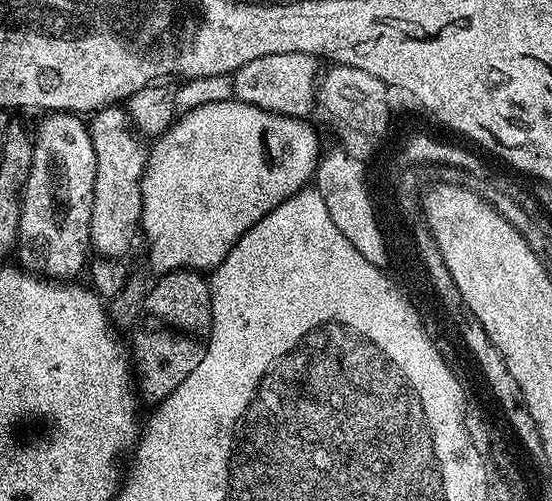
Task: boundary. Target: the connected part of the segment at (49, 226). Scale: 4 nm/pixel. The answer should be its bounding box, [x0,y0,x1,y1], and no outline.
[17,112,95,280]

